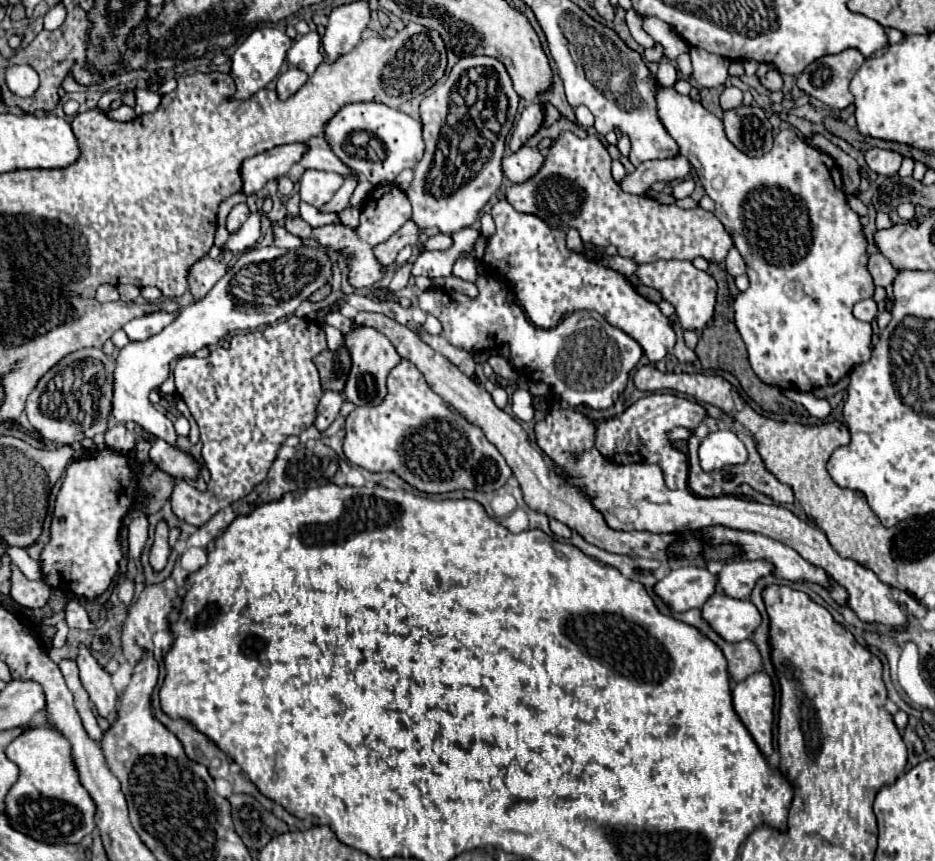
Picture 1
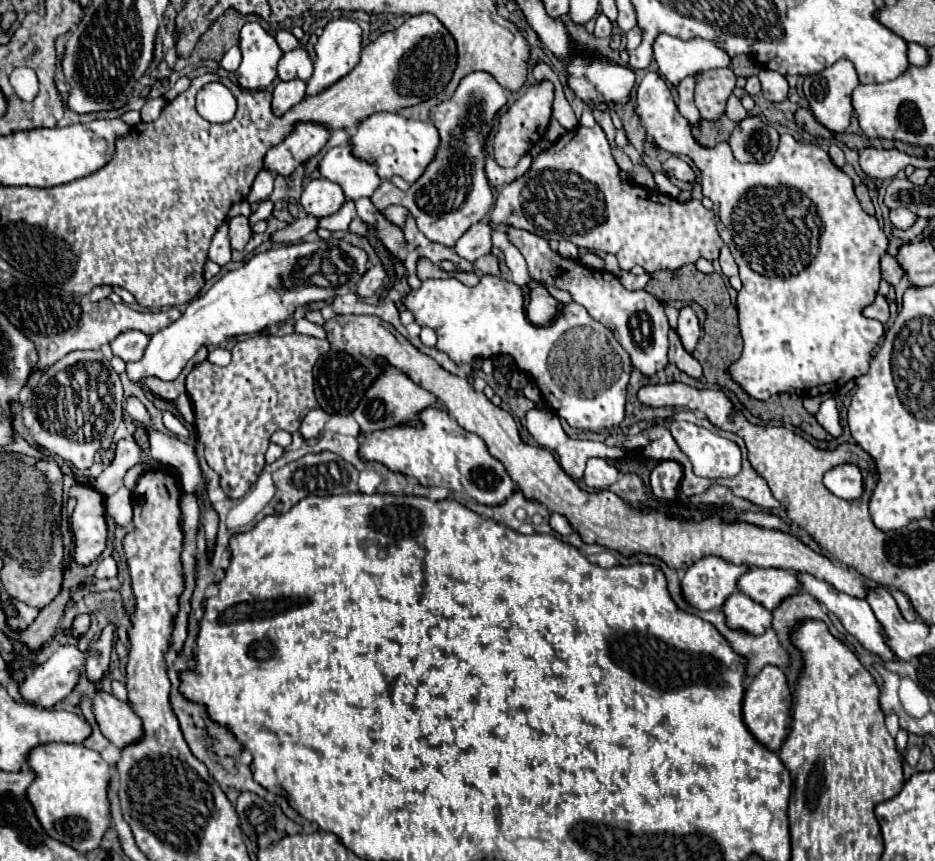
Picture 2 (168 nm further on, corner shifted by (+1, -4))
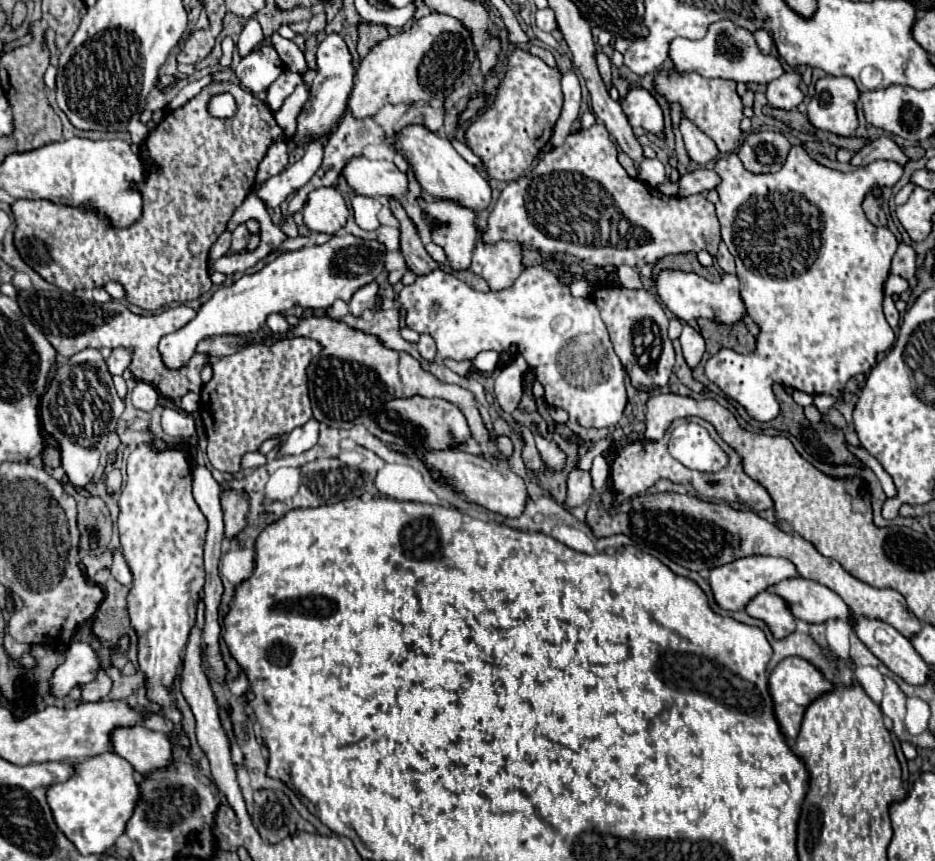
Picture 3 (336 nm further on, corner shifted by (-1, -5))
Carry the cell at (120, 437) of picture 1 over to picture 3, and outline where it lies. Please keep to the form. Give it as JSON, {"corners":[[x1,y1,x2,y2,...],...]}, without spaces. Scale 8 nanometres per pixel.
{"corners":[[118,468,110,470,106,474,104,482,106,482,106,490,120,490,120,486,122,486,122,472]]}

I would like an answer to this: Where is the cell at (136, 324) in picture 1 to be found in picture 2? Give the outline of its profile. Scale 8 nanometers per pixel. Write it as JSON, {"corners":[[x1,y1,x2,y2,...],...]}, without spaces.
{"corners":[[140,331,120,333,110,343,114,357,120,357,124,363,128,363,128,361,140,361,140,357,144,355,146,345,148,345,148,337,144,333,140,333]]}

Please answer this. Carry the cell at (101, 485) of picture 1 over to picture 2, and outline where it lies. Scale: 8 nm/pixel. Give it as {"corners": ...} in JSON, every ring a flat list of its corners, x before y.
{"corners":[[74,485,70,489,70,495,74,495,78,499,78,505,74,509,72,515,72,533,74,533,74,559,80,565,86,565,90,561,94,561,106,547,106,509,104,509,104,497,94,491,92,487,86,485]]}

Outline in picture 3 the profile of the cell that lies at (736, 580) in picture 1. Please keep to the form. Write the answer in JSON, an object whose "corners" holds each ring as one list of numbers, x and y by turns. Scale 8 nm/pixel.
{"corners":[[786,578,778,584,772,584,766,588,772,594,778,594,792,612,794,618,804,622,826,622,832,618,842,618,850,622,848,618,848,606,834,594,830,588,806,580,806,578]]}

